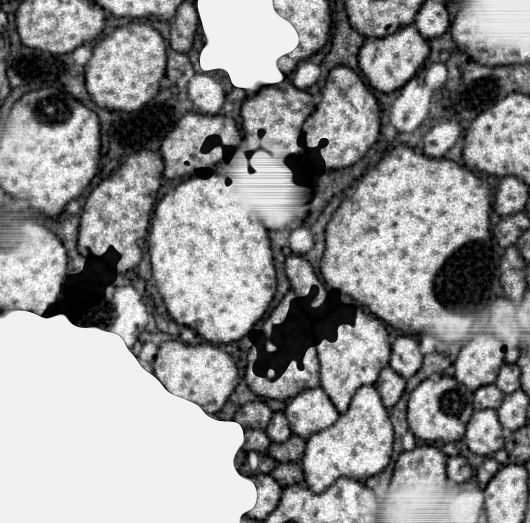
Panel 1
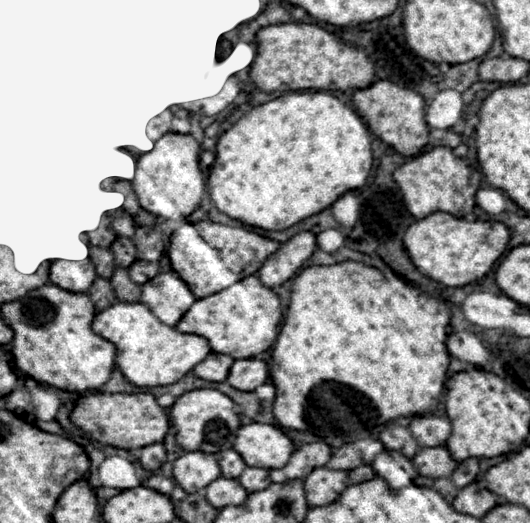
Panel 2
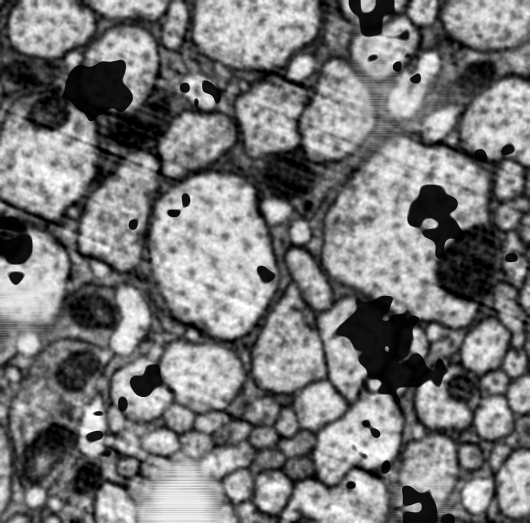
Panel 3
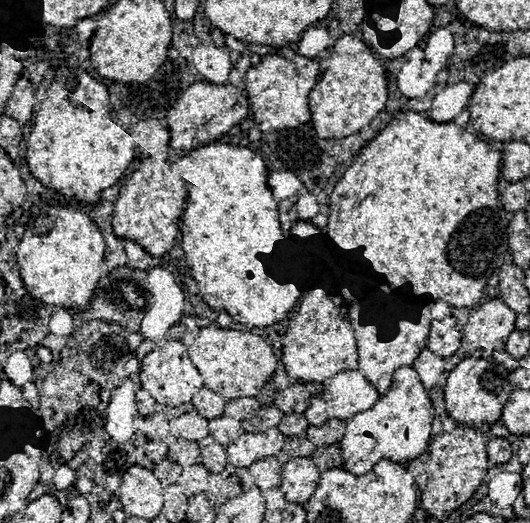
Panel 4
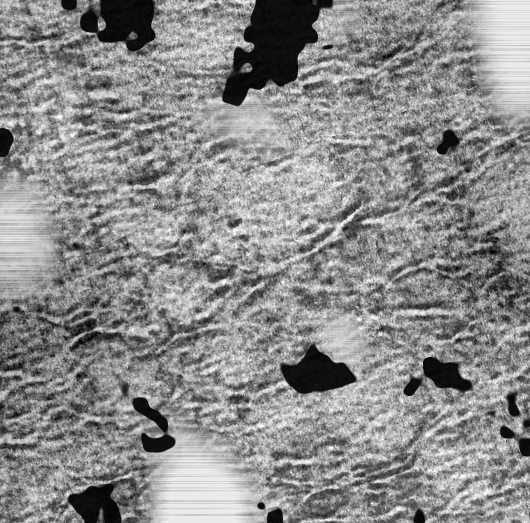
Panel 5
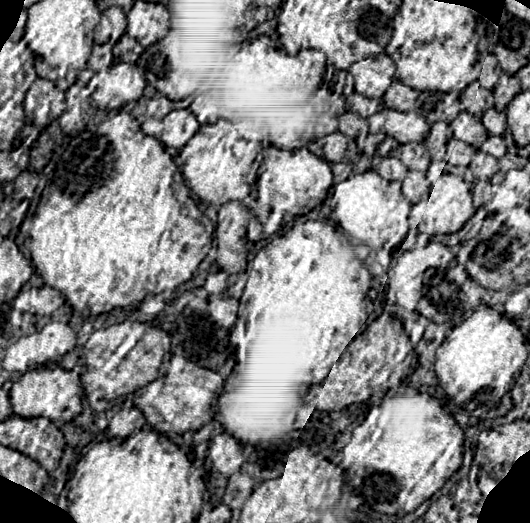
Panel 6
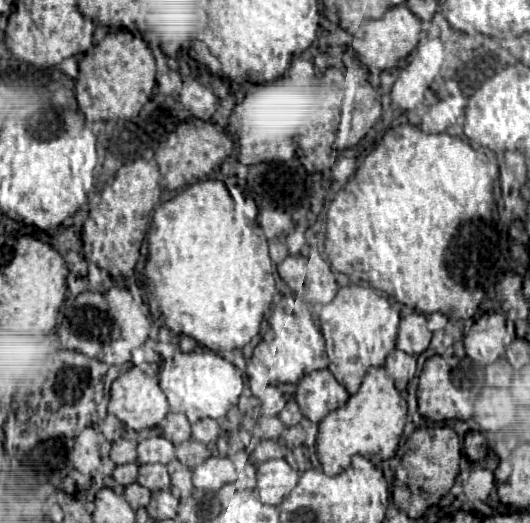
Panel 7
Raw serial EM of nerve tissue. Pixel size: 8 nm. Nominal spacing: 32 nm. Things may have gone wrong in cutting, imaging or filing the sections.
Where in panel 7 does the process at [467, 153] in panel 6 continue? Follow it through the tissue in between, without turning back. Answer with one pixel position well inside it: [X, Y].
[153, 450]

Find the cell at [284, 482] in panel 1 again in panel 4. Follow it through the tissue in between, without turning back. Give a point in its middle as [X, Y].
[331, 456]

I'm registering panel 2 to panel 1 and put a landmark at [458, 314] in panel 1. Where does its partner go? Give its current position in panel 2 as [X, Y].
[302, 412]

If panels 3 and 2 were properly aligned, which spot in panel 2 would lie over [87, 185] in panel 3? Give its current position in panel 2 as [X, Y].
[327, 21]

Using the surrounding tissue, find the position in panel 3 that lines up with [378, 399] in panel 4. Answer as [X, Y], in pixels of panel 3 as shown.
[348, 409]

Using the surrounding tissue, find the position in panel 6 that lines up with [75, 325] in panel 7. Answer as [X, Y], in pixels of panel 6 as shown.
[458, 300]

